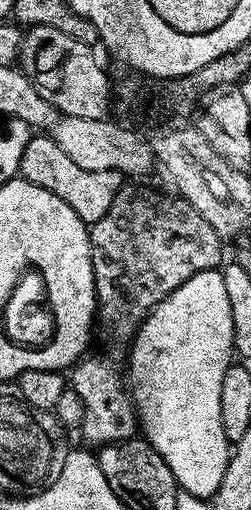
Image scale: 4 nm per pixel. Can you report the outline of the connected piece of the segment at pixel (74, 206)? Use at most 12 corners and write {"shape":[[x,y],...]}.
{"shape":[[30,136],[19,176],[59,195],[92,227],[121,190],[87,171],[52,136]]}

